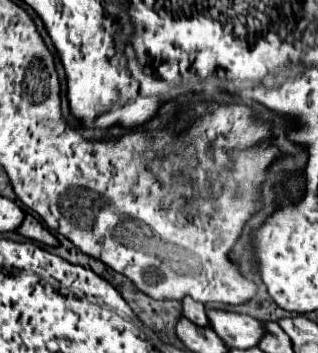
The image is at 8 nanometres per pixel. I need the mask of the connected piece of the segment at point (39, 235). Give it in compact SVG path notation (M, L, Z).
M25 213L25 219L21 221L17 231L27 239L33 239L33 241L39 241L39 243L45 243L45 245L57 245L55 235L51 235L31 213Z

